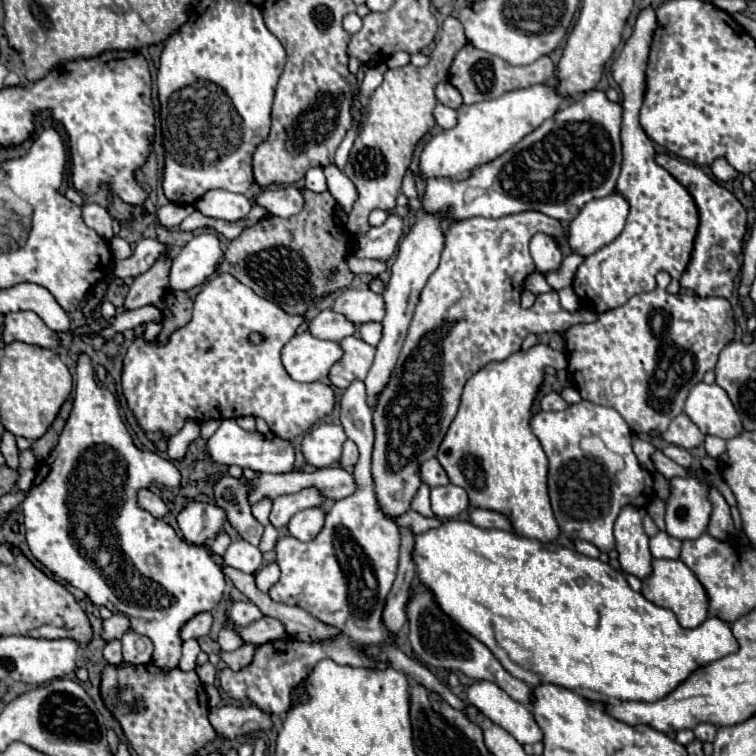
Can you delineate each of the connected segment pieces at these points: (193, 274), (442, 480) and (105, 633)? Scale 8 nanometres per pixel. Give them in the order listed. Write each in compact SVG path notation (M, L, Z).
M202 233L192 237L172 261L170 289L190 291L202 285L218 267L222 257L220 241L214 233Z
M428 459L426 463L422 463L420 475L422 475L422 481L428 483L430 487L438 487L438 485L448 485L450 483L450 479L448 479L444 467L438 463L438 459Z
M116 613L110 619L104 619L104 623L102 623L102 635L100 637L106 643L110 643L114 639L120 639L126 631L128 631L128 619L126 619L126 615Z

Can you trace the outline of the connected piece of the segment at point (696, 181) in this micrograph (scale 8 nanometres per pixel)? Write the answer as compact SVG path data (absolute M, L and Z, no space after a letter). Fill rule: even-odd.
M666 153L656 155L656 163L688 189L698 207L700 217L692 257L684 275L680 277L680 285L696 291L700 297L730 297L734 289L732 281L740 267L738 257L742 251L742 235L746 231L746 209L728 189L724 189L712 177L708 177L698 165Z

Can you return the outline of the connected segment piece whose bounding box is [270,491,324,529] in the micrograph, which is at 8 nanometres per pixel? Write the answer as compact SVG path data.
M300 491L298 495L282 495L278 499L274 499L272 511L270 511L270 523L276 529L282 529L288 525L290 517L306 507L314 507L314 505L322 505L324 499L320 495L314 495L314 491Z

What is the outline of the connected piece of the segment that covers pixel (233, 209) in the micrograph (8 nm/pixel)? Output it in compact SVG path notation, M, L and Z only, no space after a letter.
M214 189L214 191L208 191L202 199L198 199L196 209L204 215L218 217L224 221L240 221L248 215L248 211L252 209L252 203L238 193Z

